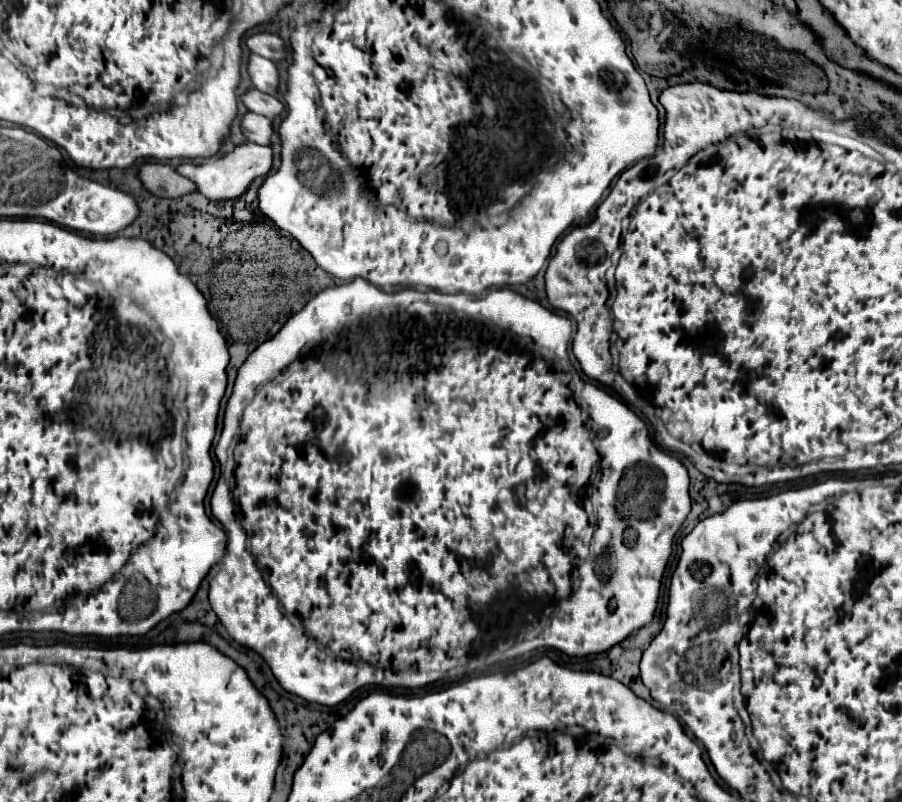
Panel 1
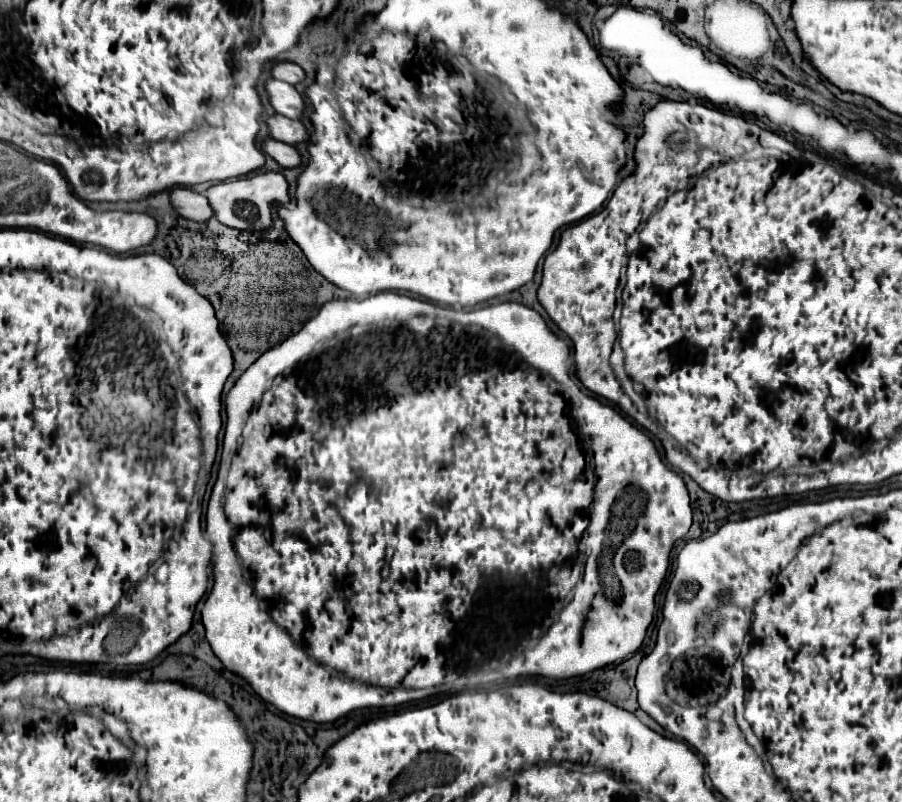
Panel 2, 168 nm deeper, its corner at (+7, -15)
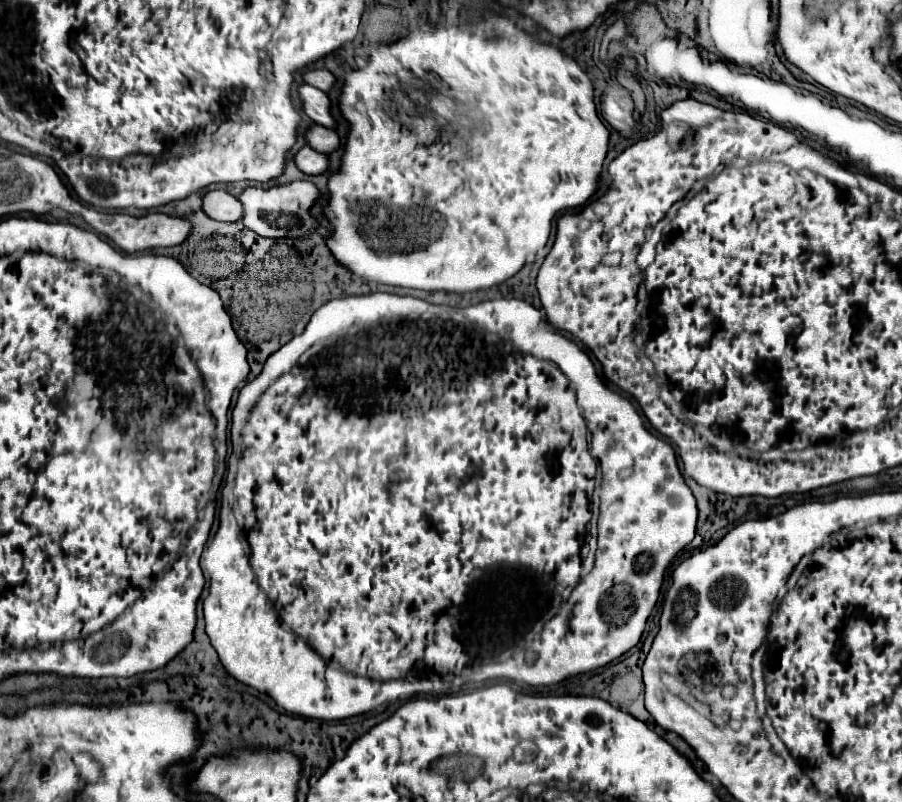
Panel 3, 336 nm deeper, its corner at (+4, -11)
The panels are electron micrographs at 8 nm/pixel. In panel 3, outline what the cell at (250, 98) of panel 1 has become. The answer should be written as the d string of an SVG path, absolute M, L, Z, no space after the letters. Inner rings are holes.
M313 124L307 128L305 132L305 140L309 146L313 146L317 152L333 152L337 146L339 146L339 136L325 128L325 126L319 126L319 124Z

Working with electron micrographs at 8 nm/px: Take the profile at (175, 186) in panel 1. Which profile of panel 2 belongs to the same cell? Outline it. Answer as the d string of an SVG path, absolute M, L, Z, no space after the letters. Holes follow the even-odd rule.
M176 188L170 192L172 204L178 210L180 216L194 220L194 222L208 222L210 218L214 218L214 210L208 202L206 196L196 194L188 188Z

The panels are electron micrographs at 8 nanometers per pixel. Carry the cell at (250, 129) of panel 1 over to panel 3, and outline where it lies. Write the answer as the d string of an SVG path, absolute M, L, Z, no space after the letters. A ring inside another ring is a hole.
M303 146L293 156L293 160L295 160L295 166L305 174L321 174L327 168L327 156L309 148L309 146Z

